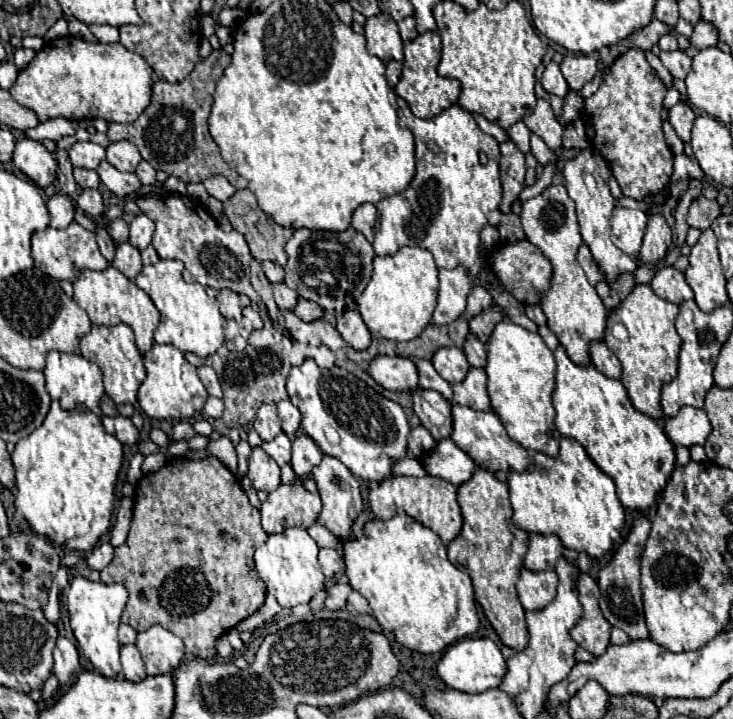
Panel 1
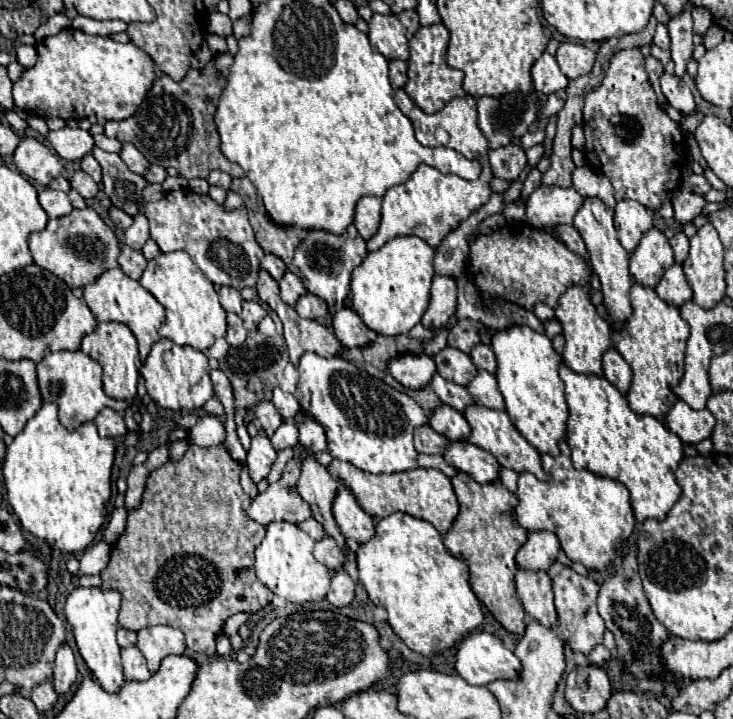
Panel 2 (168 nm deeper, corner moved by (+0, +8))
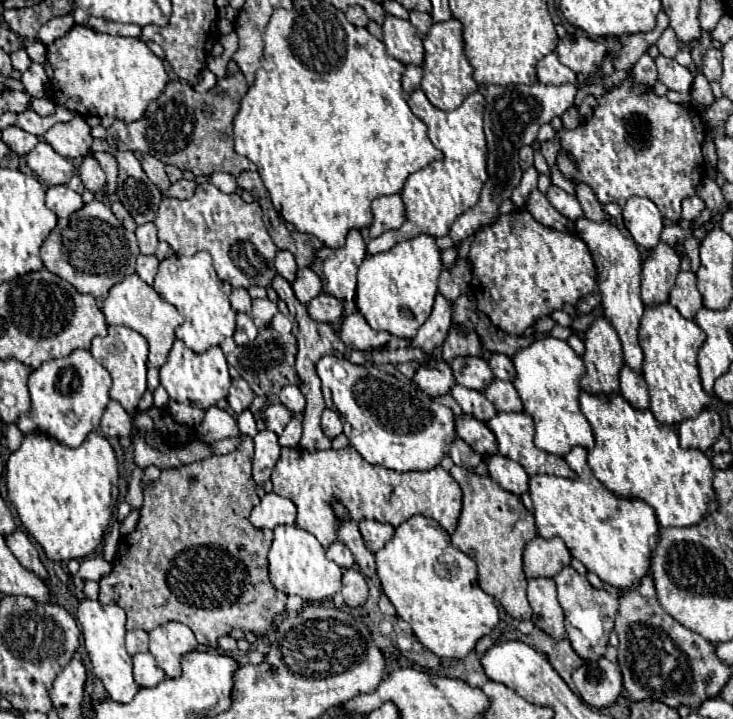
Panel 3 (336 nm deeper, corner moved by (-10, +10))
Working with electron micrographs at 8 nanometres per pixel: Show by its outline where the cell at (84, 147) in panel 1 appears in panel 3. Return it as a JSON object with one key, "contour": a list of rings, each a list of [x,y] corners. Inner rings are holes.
{"contour":[[[80,115],[68,123],[56,123],[44,133],[44,141],[48,141],[56,153],[70,159],[86,157],[90,153],[92,139],[92,129]]]}

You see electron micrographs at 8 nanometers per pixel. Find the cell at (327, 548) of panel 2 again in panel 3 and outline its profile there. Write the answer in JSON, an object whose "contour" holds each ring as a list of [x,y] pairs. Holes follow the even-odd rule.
{"contour":[[[334,541],[328,549],[326,549],[328,559],[332,559],[334,563],[338,563],[342,569],[350,569],[354,565],[354,557],[350,553],[350,549],[346,545],[342,545],[340,541]]]}

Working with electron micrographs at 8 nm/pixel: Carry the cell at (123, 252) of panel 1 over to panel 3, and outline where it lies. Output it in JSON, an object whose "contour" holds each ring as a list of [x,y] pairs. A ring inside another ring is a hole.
{"contour":[[[140,255],[136,259],[136,273],[140,275],[140,279],[144,279],[148,285],[152,285],[156,273],[158,273],[158,259],[154,255]]]}

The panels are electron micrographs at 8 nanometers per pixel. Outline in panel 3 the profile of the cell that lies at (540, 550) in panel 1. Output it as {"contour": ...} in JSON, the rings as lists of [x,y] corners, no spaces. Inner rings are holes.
{"contour":[[[536,535],[524,547],[524,573],[526,577],[554,577],[570,565],[570,551],[560,537],[544,539]]]}

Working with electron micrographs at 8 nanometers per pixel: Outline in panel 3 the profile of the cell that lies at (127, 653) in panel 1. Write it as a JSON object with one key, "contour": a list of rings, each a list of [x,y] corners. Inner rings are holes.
{"contour":[[[148,651],[134,655],[134,681],[138,683],[138,687],[154,687],[164,677],[164,671],[158,667]]]}

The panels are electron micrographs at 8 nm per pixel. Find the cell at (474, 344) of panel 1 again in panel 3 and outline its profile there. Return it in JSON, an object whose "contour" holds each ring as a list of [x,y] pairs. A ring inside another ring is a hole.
{"contour":[[[490,353],[488,365],[490,365],[492,373],[494,373],[498,379],[504,379],[504,381],[512,381],[512,379],[514,379],[514,365],[512,365],[512,361],[510,361],[508,355]]]}

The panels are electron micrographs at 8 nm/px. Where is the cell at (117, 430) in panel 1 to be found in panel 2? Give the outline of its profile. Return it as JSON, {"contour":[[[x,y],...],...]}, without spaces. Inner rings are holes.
{"contour":[[[104,407],[96,419],[94,419],[96,427],[98,427],[98,433],[102,437],[124,437],[128,433],[126,425],[124,425],[124,419],[110,407]]]}

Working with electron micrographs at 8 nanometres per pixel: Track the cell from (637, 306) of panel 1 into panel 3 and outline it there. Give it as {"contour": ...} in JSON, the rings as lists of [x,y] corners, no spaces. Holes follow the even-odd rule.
{"contour":[[[670,303],[646,305],[638,335],[640,347],[644,351],[642,375],[648,383],[650,411],[666,425],[680,423],[686,417],[696,417],[712,401],[712,397],[700,385],[696,363],[696,355],[704,343],[704,337],[704,331],[692,319],[682,317]]]}

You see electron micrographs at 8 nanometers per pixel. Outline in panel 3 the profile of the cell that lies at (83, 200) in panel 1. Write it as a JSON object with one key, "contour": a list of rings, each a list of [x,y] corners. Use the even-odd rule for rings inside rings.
{"contour":[[[86,155],[80,169],[78,169],[78,175],[82,179],[82,183],[86,185],[86,189],[90,189],[92,193],[100,193],[106,185],[106,175],[102,171],[102,167],[98,165],[98,161],[94,161],[92,155]]]}

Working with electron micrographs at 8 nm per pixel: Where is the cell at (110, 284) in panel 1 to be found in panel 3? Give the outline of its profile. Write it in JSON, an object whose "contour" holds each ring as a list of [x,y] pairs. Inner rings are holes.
{"contour":[[[136,273],[126,277],[124,281],[116,283],[108,297],[102,301],[102,313],[106,315],[106,323],[108,325],[126,325],[134,331],[138,331],[140,335],[146,337],[148,345],[150,345],[150,363],[154,367],[162,367],[166,357],[168,357],[168,351],[172,349],[172,343],[174,343],[174,329],[178,325],[184,323],[182,315],[176,311],[174,305],[166,303],[156,291],[154,287],[150,287],[148,283],[144,283]]]}

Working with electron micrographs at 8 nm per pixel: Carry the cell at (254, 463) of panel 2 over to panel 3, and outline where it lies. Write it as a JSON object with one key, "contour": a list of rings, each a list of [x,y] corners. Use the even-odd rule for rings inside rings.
{"contour":[[[260,431],[254,437],[256,443],[256,455],[254,455],[254,471],[252,477],[258,485],[266,483],[280,459],[280,443],[278,443],[278,435],[272,431]]]}

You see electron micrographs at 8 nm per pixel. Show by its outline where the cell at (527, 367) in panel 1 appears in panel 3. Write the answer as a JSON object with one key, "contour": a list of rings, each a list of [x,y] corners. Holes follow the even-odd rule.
{"contour":[[[544,337],[534,339],[528,347],[520,349],[512,357],[512,363],[516,369],[516,377],[512,383],[524,403],[524,411],[534,419],[536,425],[536,437],[534,437],[536,447],[558,457],[564,457],[576,445],[592,449],[594,447],[592,427],[578,405],[578,391],[580,391],[578,381],[586,371],[580,355],[576,355],[562,339]]]}

